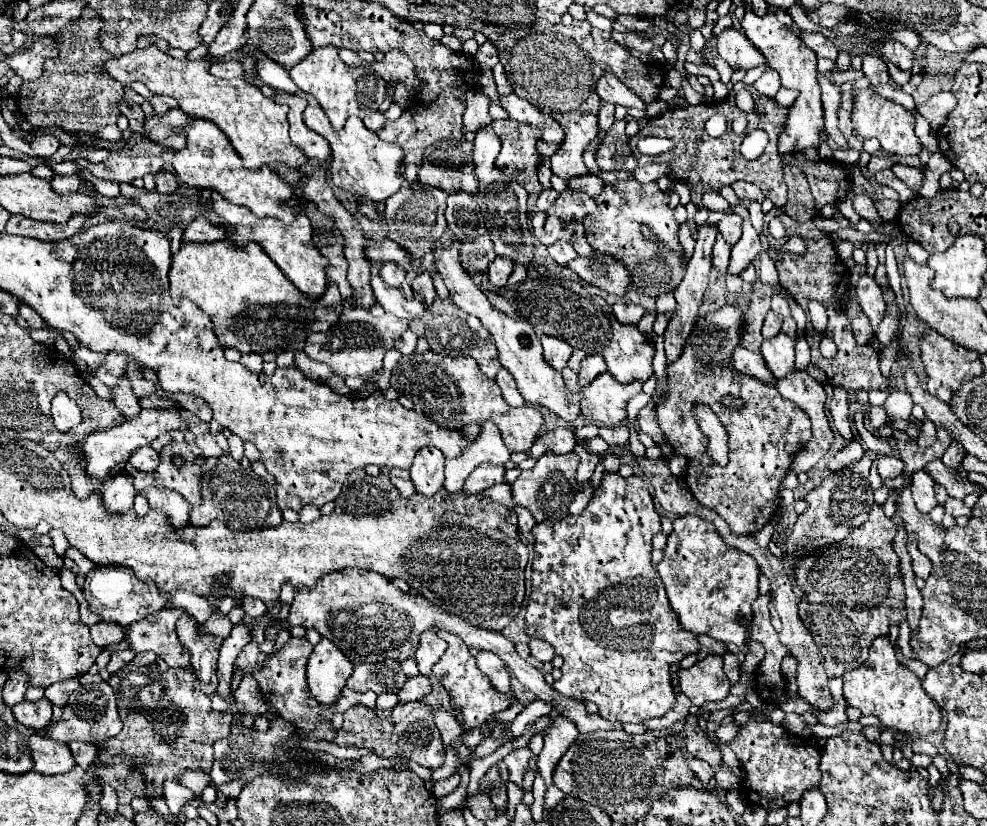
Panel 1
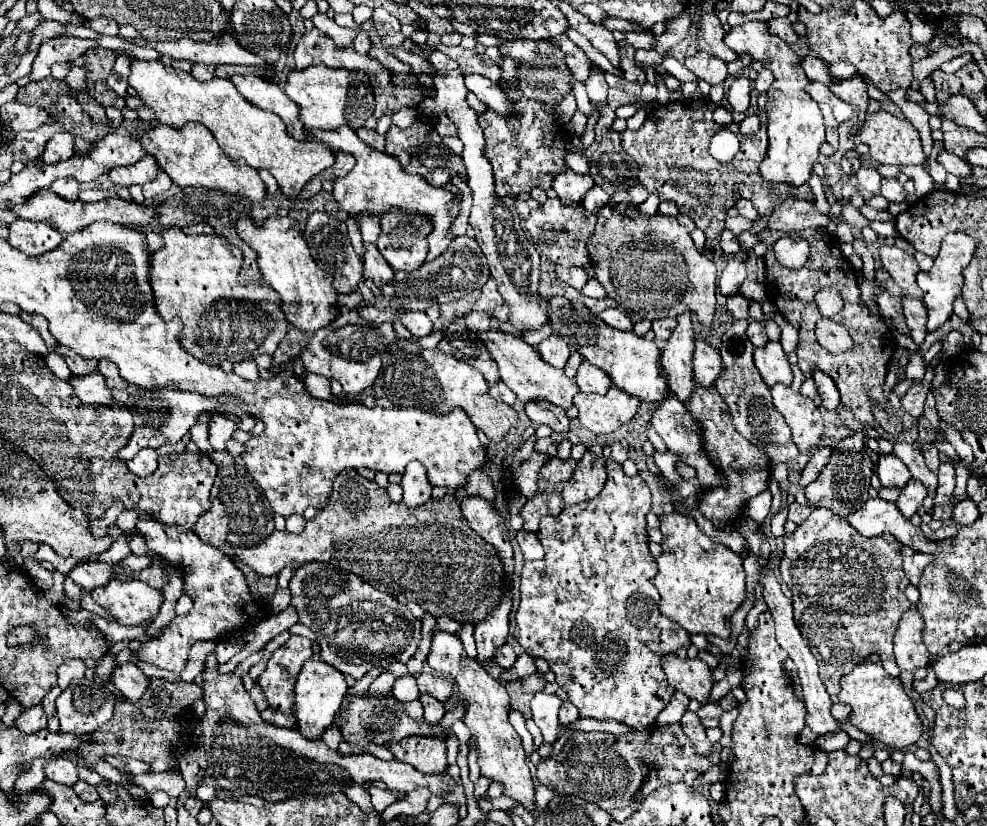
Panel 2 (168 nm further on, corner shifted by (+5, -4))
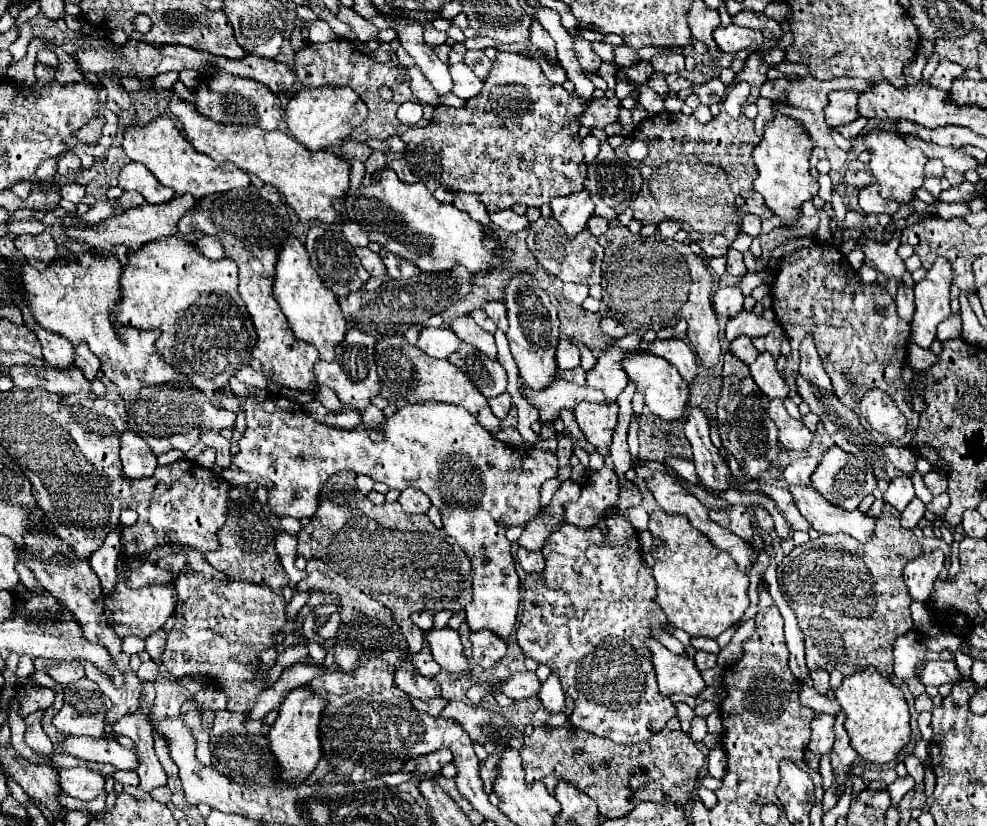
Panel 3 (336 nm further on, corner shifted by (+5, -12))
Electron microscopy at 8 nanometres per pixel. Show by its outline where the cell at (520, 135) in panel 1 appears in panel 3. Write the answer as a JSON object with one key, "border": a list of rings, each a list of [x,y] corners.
{"border":[[[499,52],[479,96],[467,100],[463,108],[437,106],[433,112],[435,124],[425,128],[409,127],[401,139],[410,146],[433,148],[441,156],[443,186],[455,192],[479,192],[479,200],[489,212],[507,210],[517,202],[539,208],[557,196],[583,190],[587,164],[583,160],[579,146],[581,138],[577,134],[579,116],[583,112],[585,102],[575,94],[567,94],[563,86],[551,84],[535,60],[523,58],[519,54]]]}

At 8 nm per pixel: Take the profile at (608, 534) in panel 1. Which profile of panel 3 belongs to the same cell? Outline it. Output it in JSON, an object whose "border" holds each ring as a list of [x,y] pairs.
{"border":[[[629,382],[627,388],[619,394],[619,424],[613,434],[611,444],[611,460],[613,470],[621,482],[621,494],[613,510],[589,526],[587,530],[579,526],[571,526],[569,522],[561,522],[555,532],[543,542],[545,570],[543,574],[527,574],[525,576],[525,594],[523,594],[523,614],[519,618],[517,628],[517,644],[525,656],[533,658],[537,664],[545,664],[555,672],[561,680],[565,694],[569,694],[575,702],[571,722],[595,736],[609,738],[617,744],[639,744],[661,728],[665,728],[667,720],[677,716],[677,708],[671,698],[659,694],[655,682],[655,670],[651,662],[651,650],[647,650],[647,638],[651,638],[653,628],[665,630],[669,626],[663,610],[655,602],[655,578],[651,568],[641,558],[641,544],[637,530],[631,526],[627,518],[627,510],[641,504],[641,490],[625,478],[625,472],[633,466],[627,448],[627,428],[631,422],[631,398],[635,394],[635,384]]]}

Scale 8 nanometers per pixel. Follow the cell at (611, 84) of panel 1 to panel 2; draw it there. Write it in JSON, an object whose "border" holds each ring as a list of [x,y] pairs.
{"border":[[[561,34],[561,36],[549,36],[547,38],[549,42],[555,42],[563,54],[565,54],[565,64],[567,68],[573,72],[573,76],[579,80],[579,82],[585,82],[589,78],[589,74],[593,72],[591,70],[591,60],[585,56],[585,52],[581,48],[577,48],[567,34]]]}

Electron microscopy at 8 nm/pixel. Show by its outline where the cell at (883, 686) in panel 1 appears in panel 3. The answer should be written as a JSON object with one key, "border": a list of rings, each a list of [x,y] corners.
{"border":[[[873,666],[843,678],[841,686],[835,688],[835,698],[847,714],[845,730],[851,738],[851,746],[863,756],[865,762],[887,764],[895,760],[899,750],[911,742],[909,706],[903,698],[903,692],[885,680]]]}

